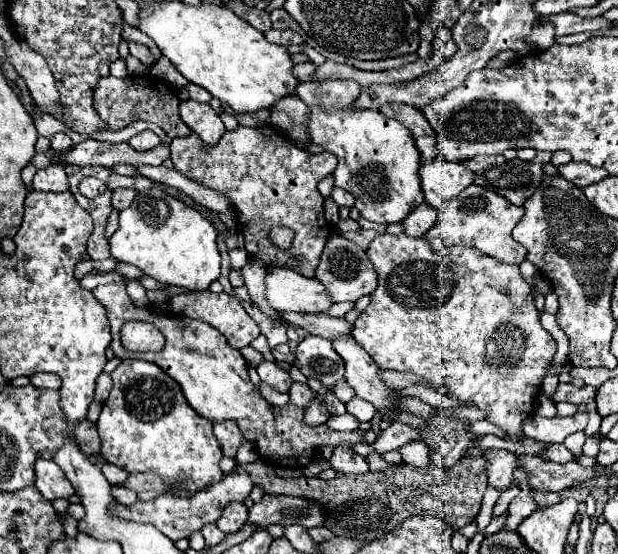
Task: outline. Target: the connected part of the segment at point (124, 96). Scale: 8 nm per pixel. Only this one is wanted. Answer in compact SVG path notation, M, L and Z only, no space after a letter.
M106 76L100 78L98 86L94 88L94 108L100 114L100 118L110 126L110 130L120 130L134 120L144 120L160 126L170 138L188 136L190 128L182 122L178 114L178 104L180 100L174 88L162 84L156 78L146 78L146 76L126 76L126 78Z

